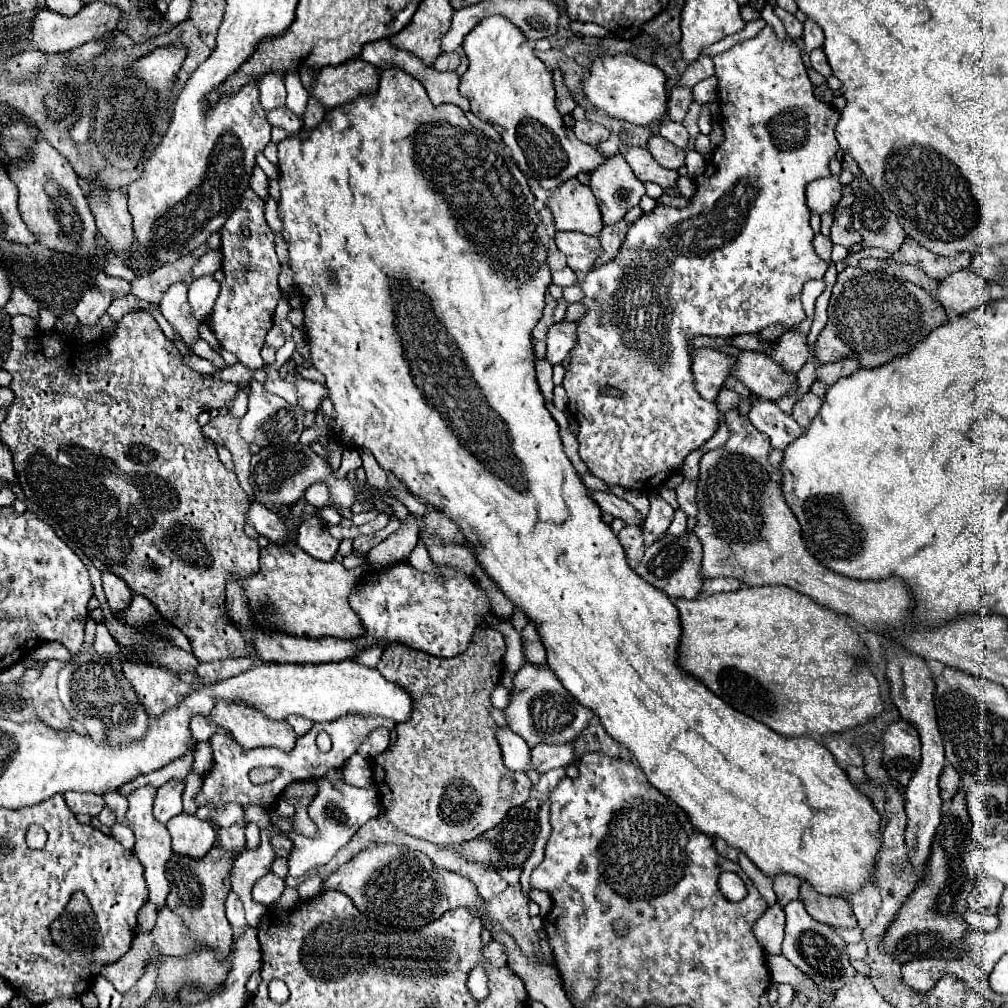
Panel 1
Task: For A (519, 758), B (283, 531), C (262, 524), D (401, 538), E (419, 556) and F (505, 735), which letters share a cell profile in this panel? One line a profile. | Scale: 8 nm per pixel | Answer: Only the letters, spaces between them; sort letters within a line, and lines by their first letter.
A F
B C
D
E

